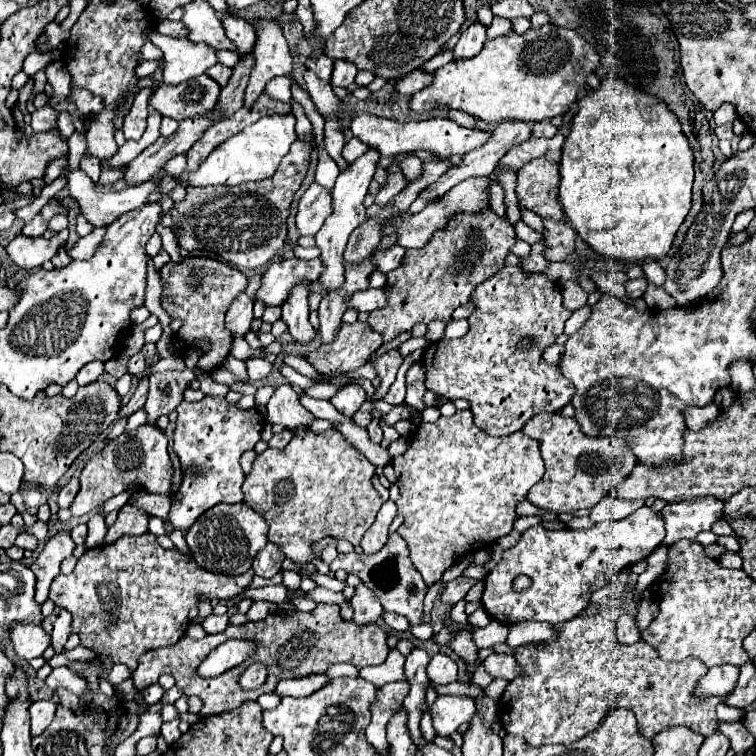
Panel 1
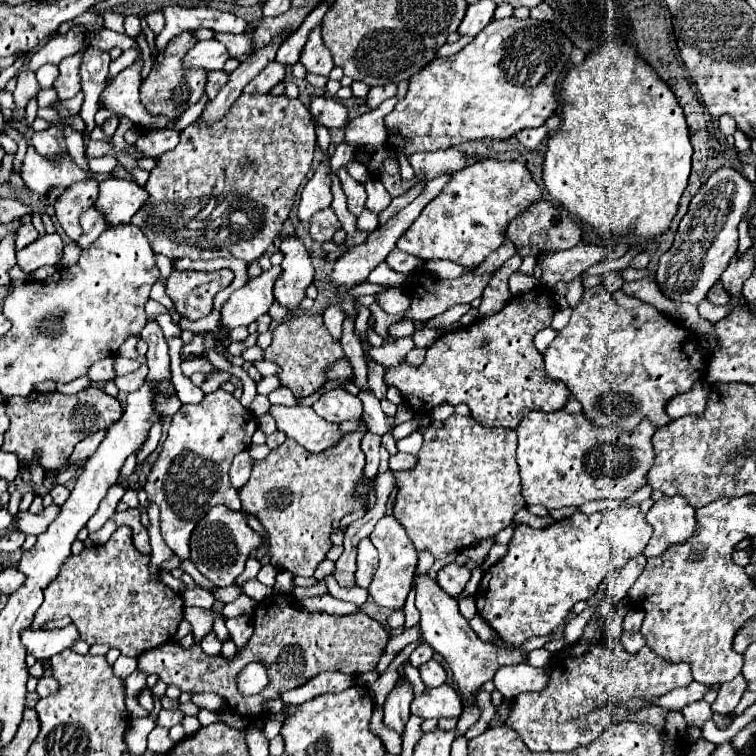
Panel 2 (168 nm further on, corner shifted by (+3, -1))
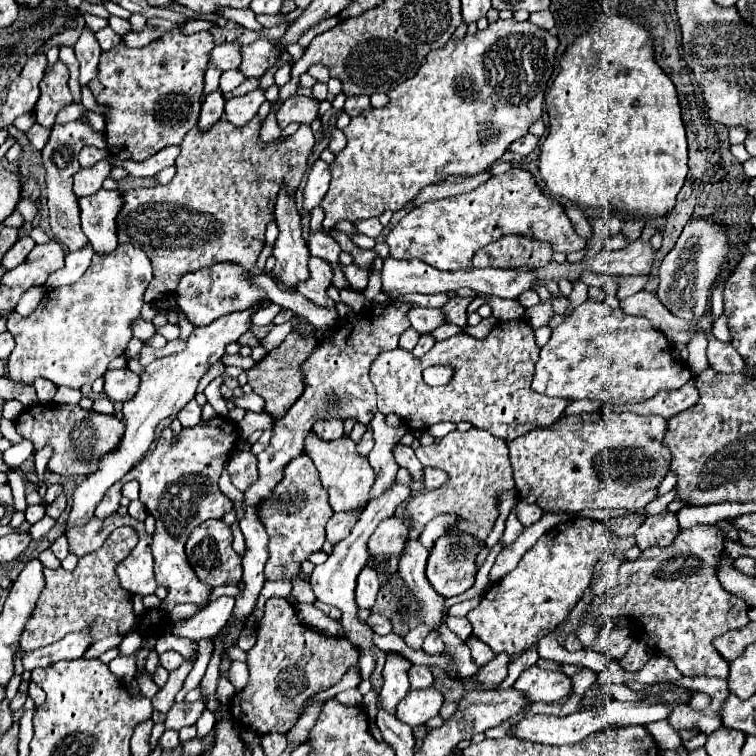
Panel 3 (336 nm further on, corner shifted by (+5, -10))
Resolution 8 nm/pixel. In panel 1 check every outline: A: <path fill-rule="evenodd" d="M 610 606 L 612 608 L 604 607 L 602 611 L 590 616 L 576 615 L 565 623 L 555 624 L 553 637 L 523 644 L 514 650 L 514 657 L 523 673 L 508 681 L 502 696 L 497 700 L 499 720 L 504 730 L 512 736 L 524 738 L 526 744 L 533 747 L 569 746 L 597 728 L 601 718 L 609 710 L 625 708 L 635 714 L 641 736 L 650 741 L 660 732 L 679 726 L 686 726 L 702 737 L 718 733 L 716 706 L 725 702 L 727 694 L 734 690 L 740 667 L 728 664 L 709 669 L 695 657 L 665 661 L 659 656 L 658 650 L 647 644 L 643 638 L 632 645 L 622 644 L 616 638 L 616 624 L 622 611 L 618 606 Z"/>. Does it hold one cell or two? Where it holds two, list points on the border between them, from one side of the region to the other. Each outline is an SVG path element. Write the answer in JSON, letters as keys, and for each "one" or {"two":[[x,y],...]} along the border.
{"A":{"two":[[709,669],[694,686],[694,695],[696,697],[726,695]]}}

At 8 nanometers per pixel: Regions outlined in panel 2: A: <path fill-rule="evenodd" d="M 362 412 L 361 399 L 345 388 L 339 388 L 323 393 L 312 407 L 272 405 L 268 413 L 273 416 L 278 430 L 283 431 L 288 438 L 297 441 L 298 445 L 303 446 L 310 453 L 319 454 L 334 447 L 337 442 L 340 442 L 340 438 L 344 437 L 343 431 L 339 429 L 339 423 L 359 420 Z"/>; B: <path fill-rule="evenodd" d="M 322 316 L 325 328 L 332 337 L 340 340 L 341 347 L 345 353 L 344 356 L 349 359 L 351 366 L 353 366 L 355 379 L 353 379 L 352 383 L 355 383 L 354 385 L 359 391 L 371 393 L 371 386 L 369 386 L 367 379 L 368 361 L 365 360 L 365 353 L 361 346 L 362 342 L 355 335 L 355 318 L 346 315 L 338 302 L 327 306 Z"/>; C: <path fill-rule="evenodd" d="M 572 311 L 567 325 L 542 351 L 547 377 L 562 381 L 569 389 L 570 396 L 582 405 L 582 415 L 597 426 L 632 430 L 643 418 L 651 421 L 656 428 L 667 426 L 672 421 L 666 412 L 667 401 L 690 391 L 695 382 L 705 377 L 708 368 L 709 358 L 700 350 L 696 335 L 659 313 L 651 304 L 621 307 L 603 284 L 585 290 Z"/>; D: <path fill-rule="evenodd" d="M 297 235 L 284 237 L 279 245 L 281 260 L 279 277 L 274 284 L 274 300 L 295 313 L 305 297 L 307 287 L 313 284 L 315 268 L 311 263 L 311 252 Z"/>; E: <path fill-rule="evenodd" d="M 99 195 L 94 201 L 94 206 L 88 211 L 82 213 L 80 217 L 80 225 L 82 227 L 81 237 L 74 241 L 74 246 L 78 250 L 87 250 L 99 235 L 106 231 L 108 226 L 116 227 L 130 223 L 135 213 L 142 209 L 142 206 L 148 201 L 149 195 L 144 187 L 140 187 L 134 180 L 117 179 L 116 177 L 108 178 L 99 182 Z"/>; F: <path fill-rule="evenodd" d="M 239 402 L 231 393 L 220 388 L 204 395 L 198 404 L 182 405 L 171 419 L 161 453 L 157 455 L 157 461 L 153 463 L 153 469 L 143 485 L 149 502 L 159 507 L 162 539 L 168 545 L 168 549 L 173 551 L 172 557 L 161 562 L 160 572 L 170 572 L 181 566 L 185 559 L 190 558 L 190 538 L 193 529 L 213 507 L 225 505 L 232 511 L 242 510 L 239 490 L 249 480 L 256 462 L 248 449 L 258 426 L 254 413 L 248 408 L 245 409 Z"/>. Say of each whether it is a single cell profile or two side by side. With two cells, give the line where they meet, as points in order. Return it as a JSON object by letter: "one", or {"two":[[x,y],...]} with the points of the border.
{"A":{"two":[[312,407],[324,420],[338,426]]},"B":{"two":[[346,315],[341,323],[342,334],[340,340]]},"C":"one","D":"one","E":{"two":[[93,206],[102,214],[108,225]]},"F":{"two":[[247,450],[239,452],[232,459],[229,468],[229,480],[238,490]]}}

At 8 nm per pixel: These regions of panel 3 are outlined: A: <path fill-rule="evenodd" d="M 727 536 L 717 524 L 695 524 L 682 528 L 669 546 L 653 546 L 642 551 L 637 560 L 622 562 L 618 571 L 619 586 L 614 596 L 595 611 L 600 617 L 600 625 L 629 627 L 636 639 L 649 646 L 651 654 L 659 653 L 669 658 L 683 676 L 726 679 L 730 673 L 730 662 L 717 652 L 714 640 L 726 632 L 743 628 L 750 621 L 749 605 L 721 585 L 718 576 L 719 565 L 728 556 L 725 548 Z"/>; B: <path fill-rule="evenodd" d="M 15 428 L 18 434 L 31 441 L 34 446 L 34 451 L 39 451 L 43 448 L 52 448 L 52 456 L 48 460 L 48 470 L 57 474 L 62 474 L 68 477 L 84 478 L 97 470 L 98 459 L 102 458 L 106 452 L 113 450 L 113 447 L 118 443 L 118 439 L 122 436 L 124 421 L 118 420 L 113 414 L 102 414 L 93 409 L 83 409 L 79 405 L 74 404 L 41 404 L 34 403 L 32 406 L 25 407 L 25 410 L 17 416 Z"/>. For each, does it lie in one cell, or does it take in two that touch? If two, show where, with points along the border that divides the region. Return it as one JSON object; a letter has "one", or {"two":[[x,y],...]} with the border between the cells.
{"A":"one","B":"one"}

